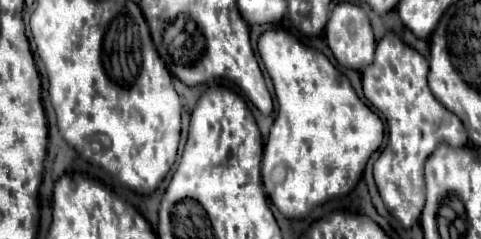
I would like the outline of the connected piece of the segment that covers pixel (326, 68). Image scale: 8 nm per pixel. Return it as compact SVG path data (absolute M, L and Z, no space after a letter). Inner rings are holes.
M284 30L264 32L258 40L258 52L264 62L266 72L272 78L274 94L278 100L278 116L272 124L268 142L264 146L264 158L262 158L264 188L272 200L272 204L286 218L302 220L312 212L312 208L326 204L328 200L332 200L336 196L348 194L358 184L368 158L380 148L380 144L384 140L384 124L366 104L362 104L362 100L356 96L354 88L350 86L348 78L344 78L344 74L340 74L322 52L318 52L310 46L304 46L300 40L292 38L288 32L284 32ZM280 164L286 166L288 176L286 176L284 184L276 186L270 180L270 174Z

